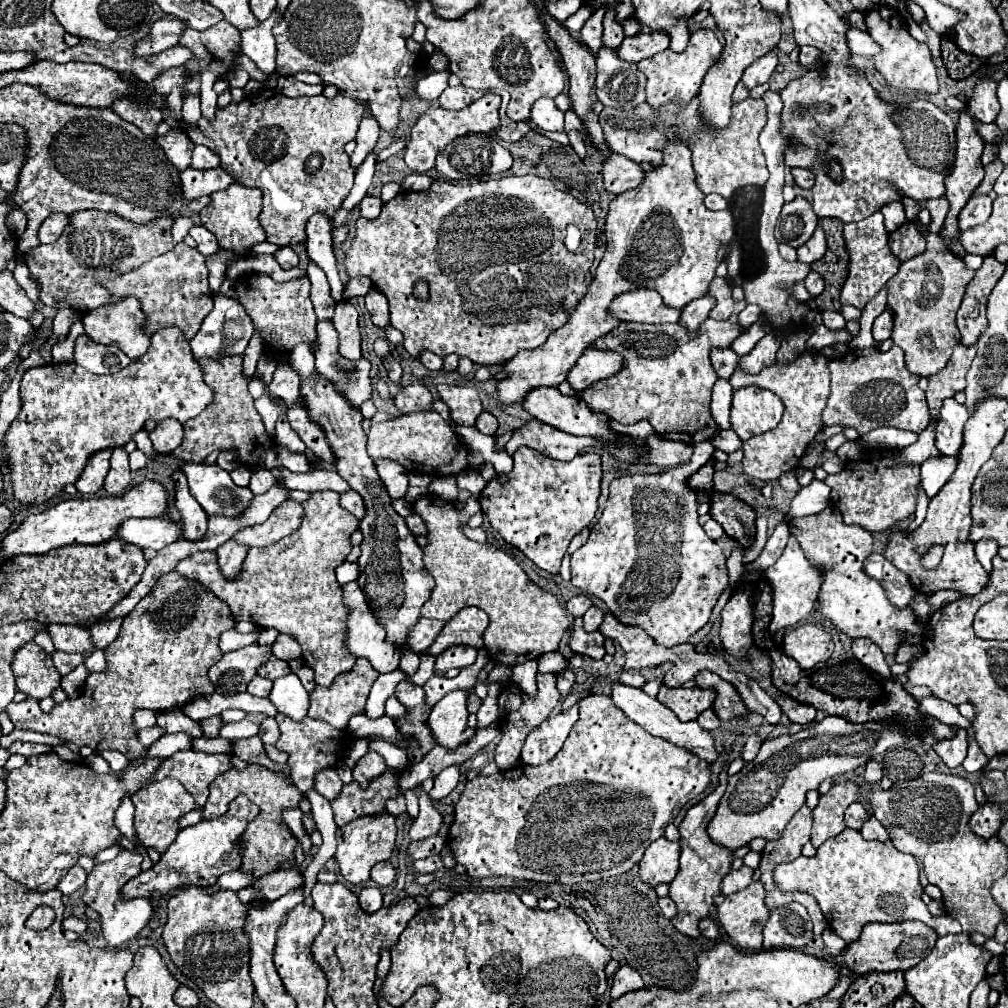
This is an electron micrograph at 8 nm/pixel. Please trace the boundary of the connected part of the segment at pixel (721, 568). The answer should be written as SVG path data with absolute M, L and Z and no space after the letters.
M703 441L693 447L691 461L685 465L655 475L621 475L613 479L603 515L591 525L589 541L571 555L571 583L577 589L603 599L621 623L645 629L655 643L665 647L685 643L689 635L699 631L707 623L719 595L729 587L725 555L699 525L697 491L689 487L689 477L711 459L713 451L711 441Z

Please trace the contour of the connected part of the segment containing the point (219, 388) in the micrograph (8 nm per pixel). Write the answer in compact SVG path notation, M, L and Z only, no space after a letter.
M223 355L221 359L211 359L203 357L199 359L201 371L203 371L203 381L211 387L213 391L213 401L201 411L201 415L189 419L183 429L183 443L173 449L169 455L185 461L195 461L201 463L205 457L213 451L233 451L237 453L239 461L247 467L255 467L257 459L271 449L271 439L265 433L265 427L261 423L259 413L253 407L253 399L247 391L249 379L243 375L243 355Z

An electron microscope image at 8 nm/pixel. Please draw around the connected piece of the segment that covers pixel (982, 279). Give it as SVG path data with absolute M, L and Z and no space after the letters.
M993 255L983 259L983 265L977 269L975 277L969 281L963 303L957 311L957 327L961 331L961 343L977 343L981 331L987 327L987 299L1001 279L1005 265L999 263Z

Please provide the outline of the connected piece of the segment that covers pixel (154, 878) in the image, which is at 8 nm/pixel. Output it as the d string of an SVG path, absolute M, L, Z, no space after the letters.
M241 795L233 799L233 803L229 805L229 811L221 815L219 819L205 819L205 821L199 821L197 825L181 829L175 843L161 855L161 861L157 865L149 871L139 873L123 887L123 897L151 899L155 891L165 895L169 889L175 889L187 883L187 879L189 879L189 885L197 885L197 887L215 885L223 873L229 873L241 867L241 835L245 833L245 827L257 815L259 815L259 807Z

